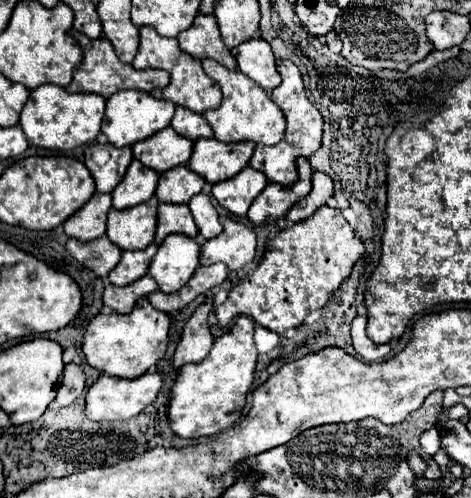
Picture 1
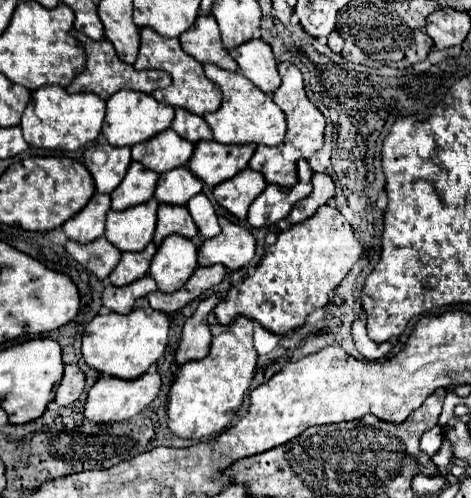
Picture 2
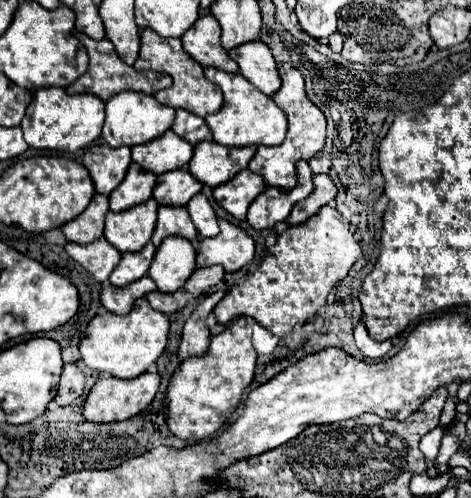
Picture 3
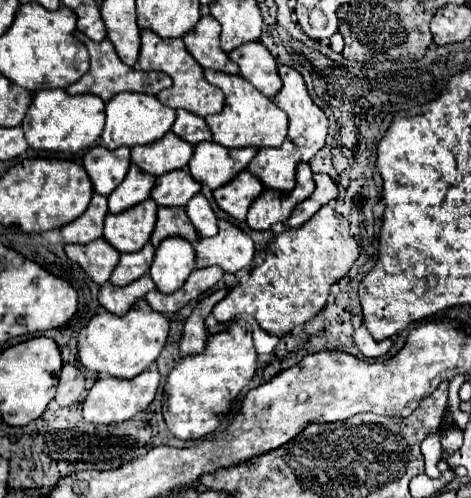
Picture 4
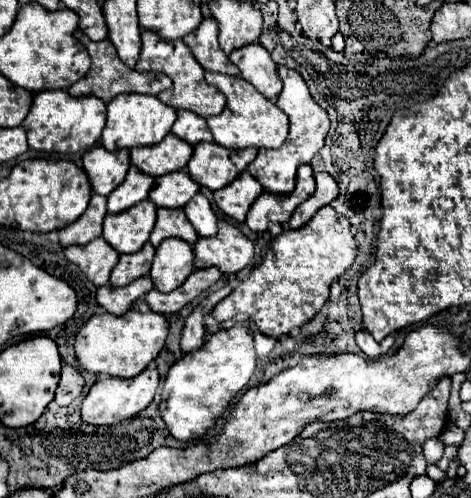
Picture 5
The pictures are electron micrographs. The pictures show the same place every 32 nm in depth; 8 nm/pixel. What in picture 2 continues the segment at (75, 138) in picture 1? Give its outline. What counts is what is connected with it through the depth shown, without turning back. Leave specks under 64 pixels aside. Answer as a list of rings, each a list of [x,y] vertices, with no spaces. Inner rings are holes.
[[[42,86],[32,92],[20,120],[20,128],[30,146],[72,152],[96,140],[104,120],[106,102],[92,94],[68,94],[62,86]]]

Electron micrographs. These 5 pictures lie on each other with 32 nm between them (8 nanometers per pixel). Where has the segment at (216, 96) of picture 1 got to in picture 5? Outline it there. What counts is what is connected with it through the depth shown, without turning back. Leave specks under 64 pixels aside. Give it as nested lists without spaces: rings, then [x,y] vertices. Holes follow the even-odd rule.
[[[144,30],[142,32],[142,52],[140,52],[140,60],[136,64],[136,70],[140,70],[140,72],[150,72],[150,70],[152,72],[164,72],[164,74],[168,74],[172,78],[174,86],[170,90],[160,92],[158,98],[164,104],[172,106],[174,110],[184,108],[184,110],[190,110],[190,112],[202,116],[202,118],[208,118],[208,116],[220,114],[224,110],[224,106],[226,106],[224,94],[218,88],[206,84],[206,80],[204,80],[204,68],[194,60],[190,48],[182,40],[164,42],[154,32]]]

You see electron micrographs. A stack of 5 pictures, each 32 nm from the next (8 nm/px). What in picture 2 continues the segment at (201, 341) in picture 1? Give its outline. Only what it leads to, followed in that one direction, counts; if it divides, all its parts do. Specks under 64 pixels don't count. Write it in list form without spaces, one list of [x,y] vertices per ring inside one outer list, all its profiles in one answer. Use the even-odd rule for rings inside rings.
[[[216,294],[208,296],[206,300],[202,300],[198,304],[196,312],[186,320],[182,340],[180,340],[178,350],[176,350],[176,364],[178,366],[182,366],[190,360],[202,360],[210,352],[212,334],[210,334],[210,328],[206,324],[206,316],[210,314],[210,310],[216,304],[218,304],[218,296]]]

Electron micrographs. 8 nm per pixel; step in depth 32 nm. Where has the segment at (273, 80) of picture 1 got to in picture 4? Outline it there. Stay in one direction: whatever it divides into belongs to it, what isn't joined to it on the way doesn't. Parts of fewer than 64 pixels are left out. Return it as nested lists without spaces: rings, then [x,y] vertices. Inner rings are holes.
[[[262,42],[244,44],[232,50],[228,56],[240,66],[240,74],[264,96],[274,98],[280,92],[282,80],[278,76],[276,60]]]

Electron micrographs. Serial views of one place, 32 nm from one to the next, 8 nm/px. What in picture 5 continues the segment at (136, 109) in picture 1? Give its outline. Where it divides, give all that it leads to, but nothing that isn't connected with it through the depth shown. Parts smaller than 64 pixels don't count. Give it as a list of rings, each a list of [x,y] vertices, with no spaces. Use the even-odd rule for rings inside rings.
[[[116,96],[106,106],[106,126],[102,130],[102,146],[106,150],[134,148],[134,146],[150,146],[158,144],[176,122],[176,110],[162,104],[156,96]]]

